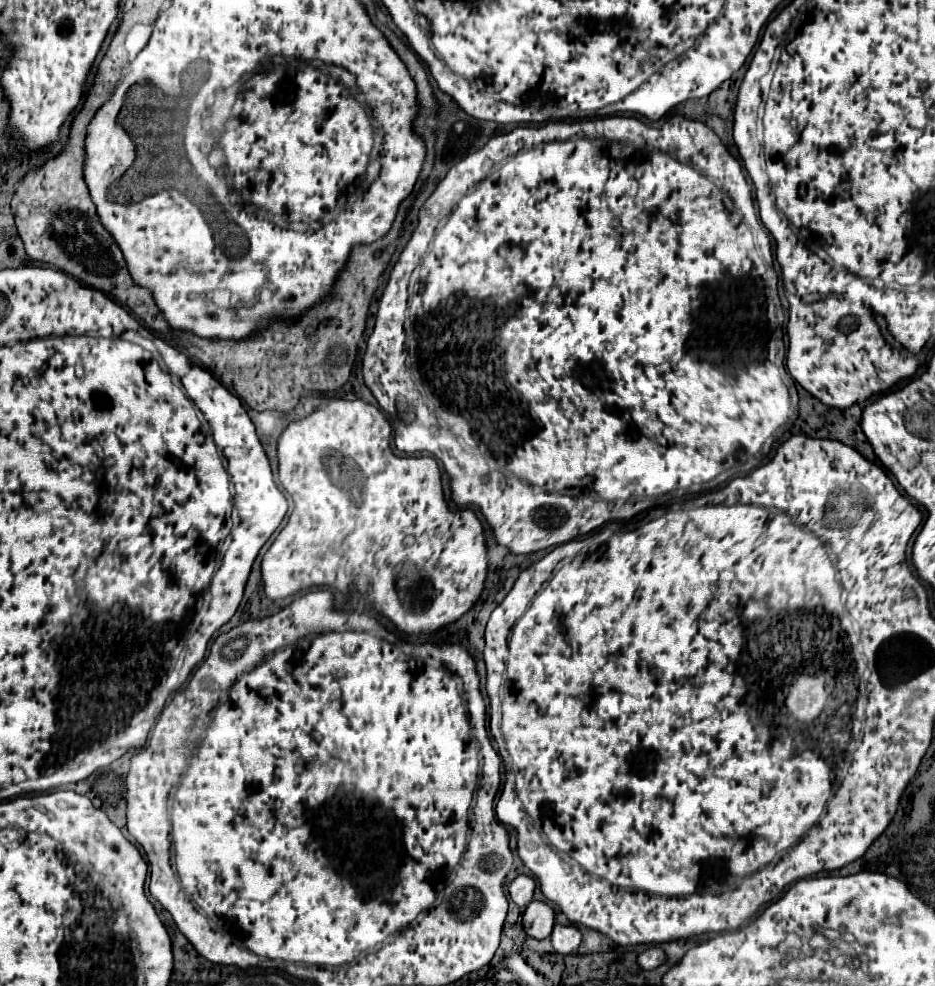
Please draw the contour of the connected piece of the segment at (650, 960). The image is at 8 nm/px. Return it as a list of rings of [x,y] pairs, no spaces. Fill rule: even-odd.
[[[651,947],[651,949],[637,955],[637,965],[641,969],[655,969],[663,961],[665,961],[665,953],[661,949],[657,949],[657,947]]]

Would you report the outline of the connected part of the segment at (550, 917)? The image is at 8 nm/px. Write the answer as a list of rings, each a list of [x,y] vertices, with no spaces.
[[[531,901],[523,913],[523,927],[529,937],[533,939],[545,939],[551,935],[555,923],[553,909],[547,903]]]

